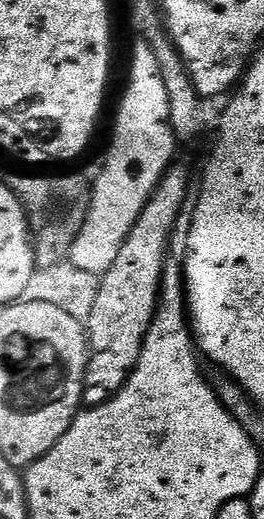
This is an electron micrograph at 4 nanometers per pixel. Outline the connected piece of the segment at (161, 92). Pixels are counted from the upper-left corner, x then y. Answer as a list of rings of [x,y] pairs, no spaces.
[[[136,41],[135,54],[131,57],[131,78],[119,101],[119,114],[115,117],[111,150],[99,178],[94,178],[87,218],[69,247],[70,263],[81,271],[98,275],[113,267],[121,243],[125,243],[145,203],[176,160],[177,142],[169,119],[169,94],[165,91],[165,83],[161,83],[161,67],[157,67],[157,58],[146,41]]]

